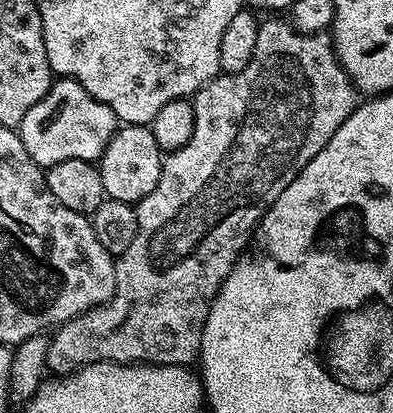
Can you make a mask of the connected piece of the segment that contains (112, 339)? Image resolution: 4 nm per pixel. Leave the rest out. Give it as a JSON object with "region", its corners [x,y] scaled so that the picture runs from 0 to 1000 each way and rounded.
{"region":[[[684,39],[674,56],[654,73],[654,85],[644,92],[644,123],[636,126],[636,150],[616,169],[603,169],[595,179],[565,174],[489,230],[486,245],[496,271],[496,310],[486,320],[486,339],[466,349],[466,358],[422,370],[410,397],[410,424],[405,446],[369,477],[361,489],[346,492],[349,511],[349,569],[344,581],[333,581],[333,600],[313,610],[295,627],[298,639],[298,695],[275,731],[262,741],[237,741],[221,755],[191,765],[178,780],[163,780],[132,801],[125,818],[125,850],[120,852],[117,889],[137,908],[163,910],[204,896],[209,886],[229,886],[244,877],[316,877],[321,881],[377,881],[382,886],[481,886],[504,874],[511,852],[511,816],[517,814],[517,785],[527,775],[532,738],[542,734],[542,722],[557,707],[567,678],[588,659],[588,649],[601,639],[603,627],[626,613],[639,586],[639,569],[651,559],[654,542],[667,523],[684,511],[684,501],[761,426],[761,416],[774,407],[809,368],[852,329],[852,320],[893,281],[893,271],[913,254],[913,220],[883,184],[883,174],[863,155],[858,131],[847,121],[847,94],[835,80],[768,82],[753,73],[723,41]]]}

